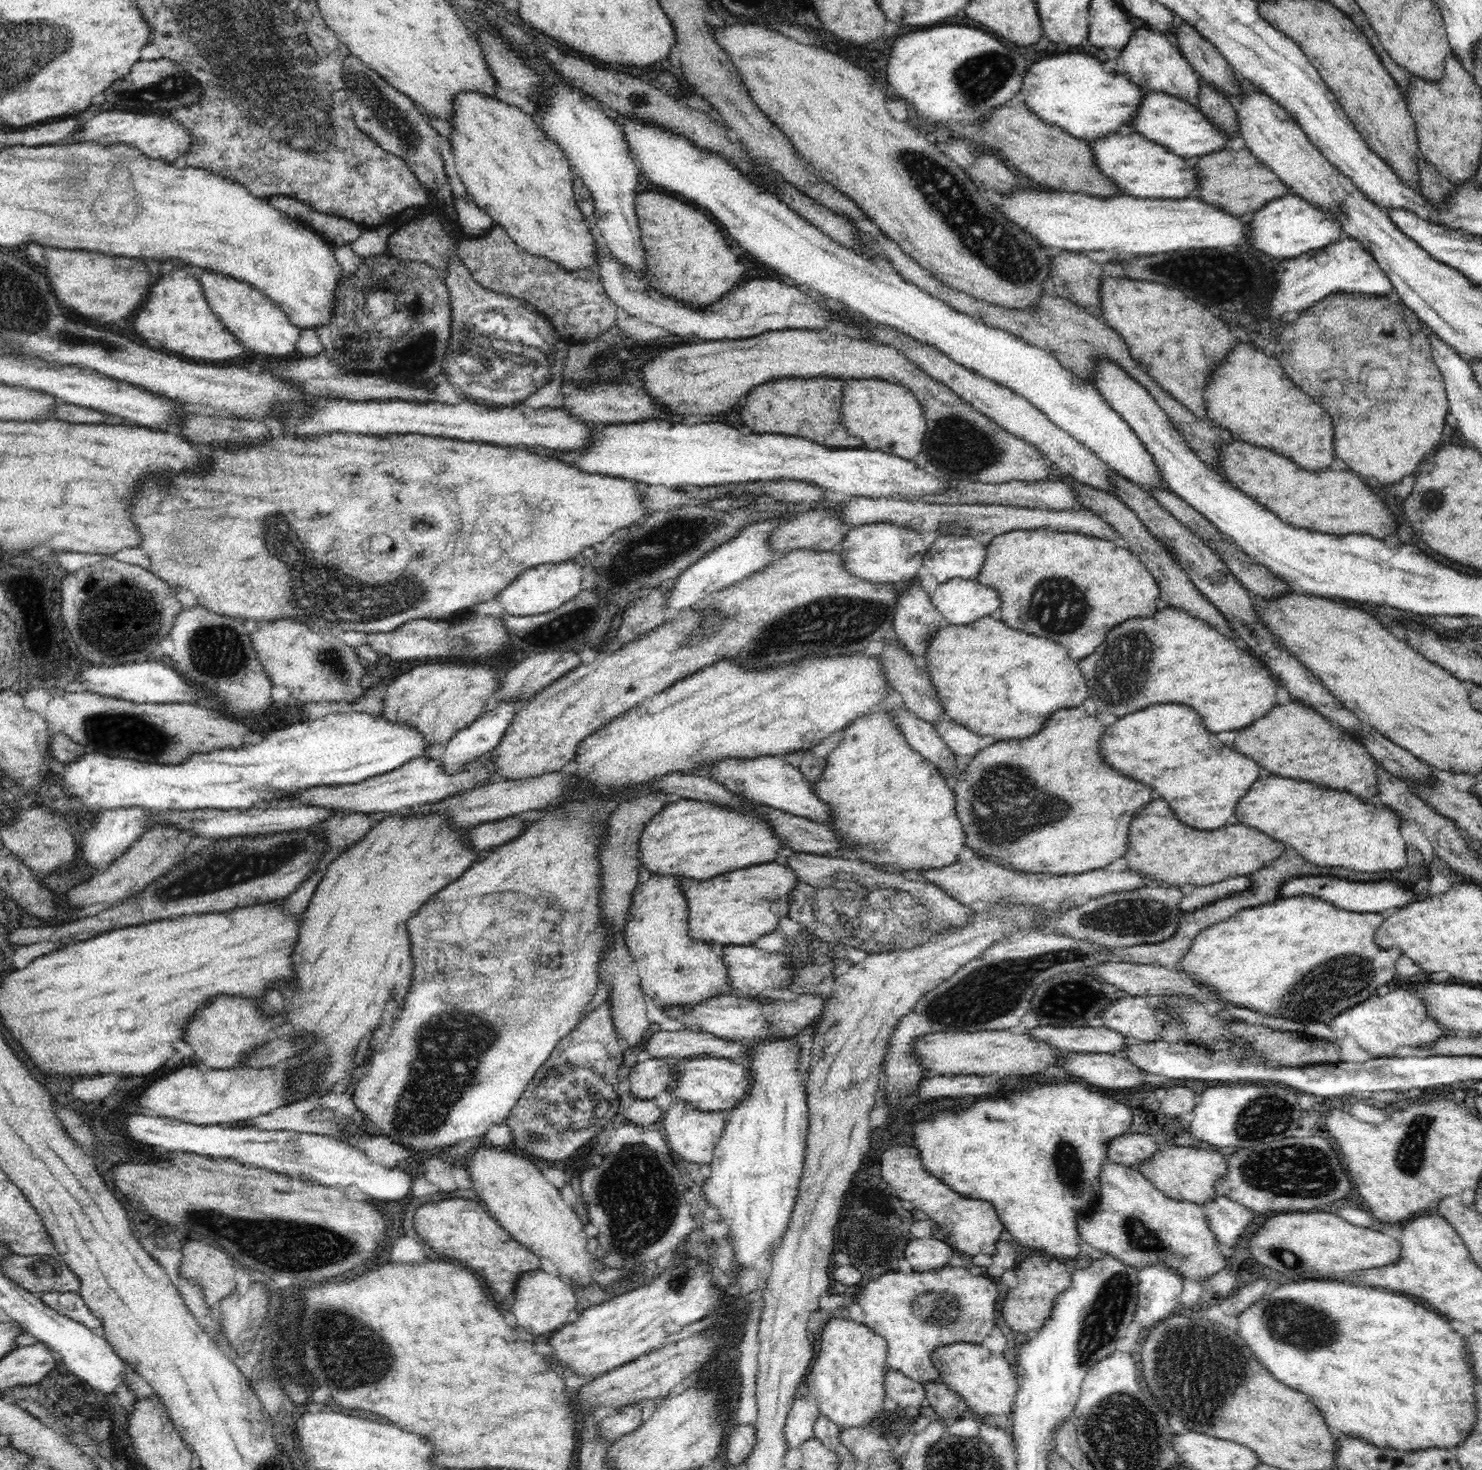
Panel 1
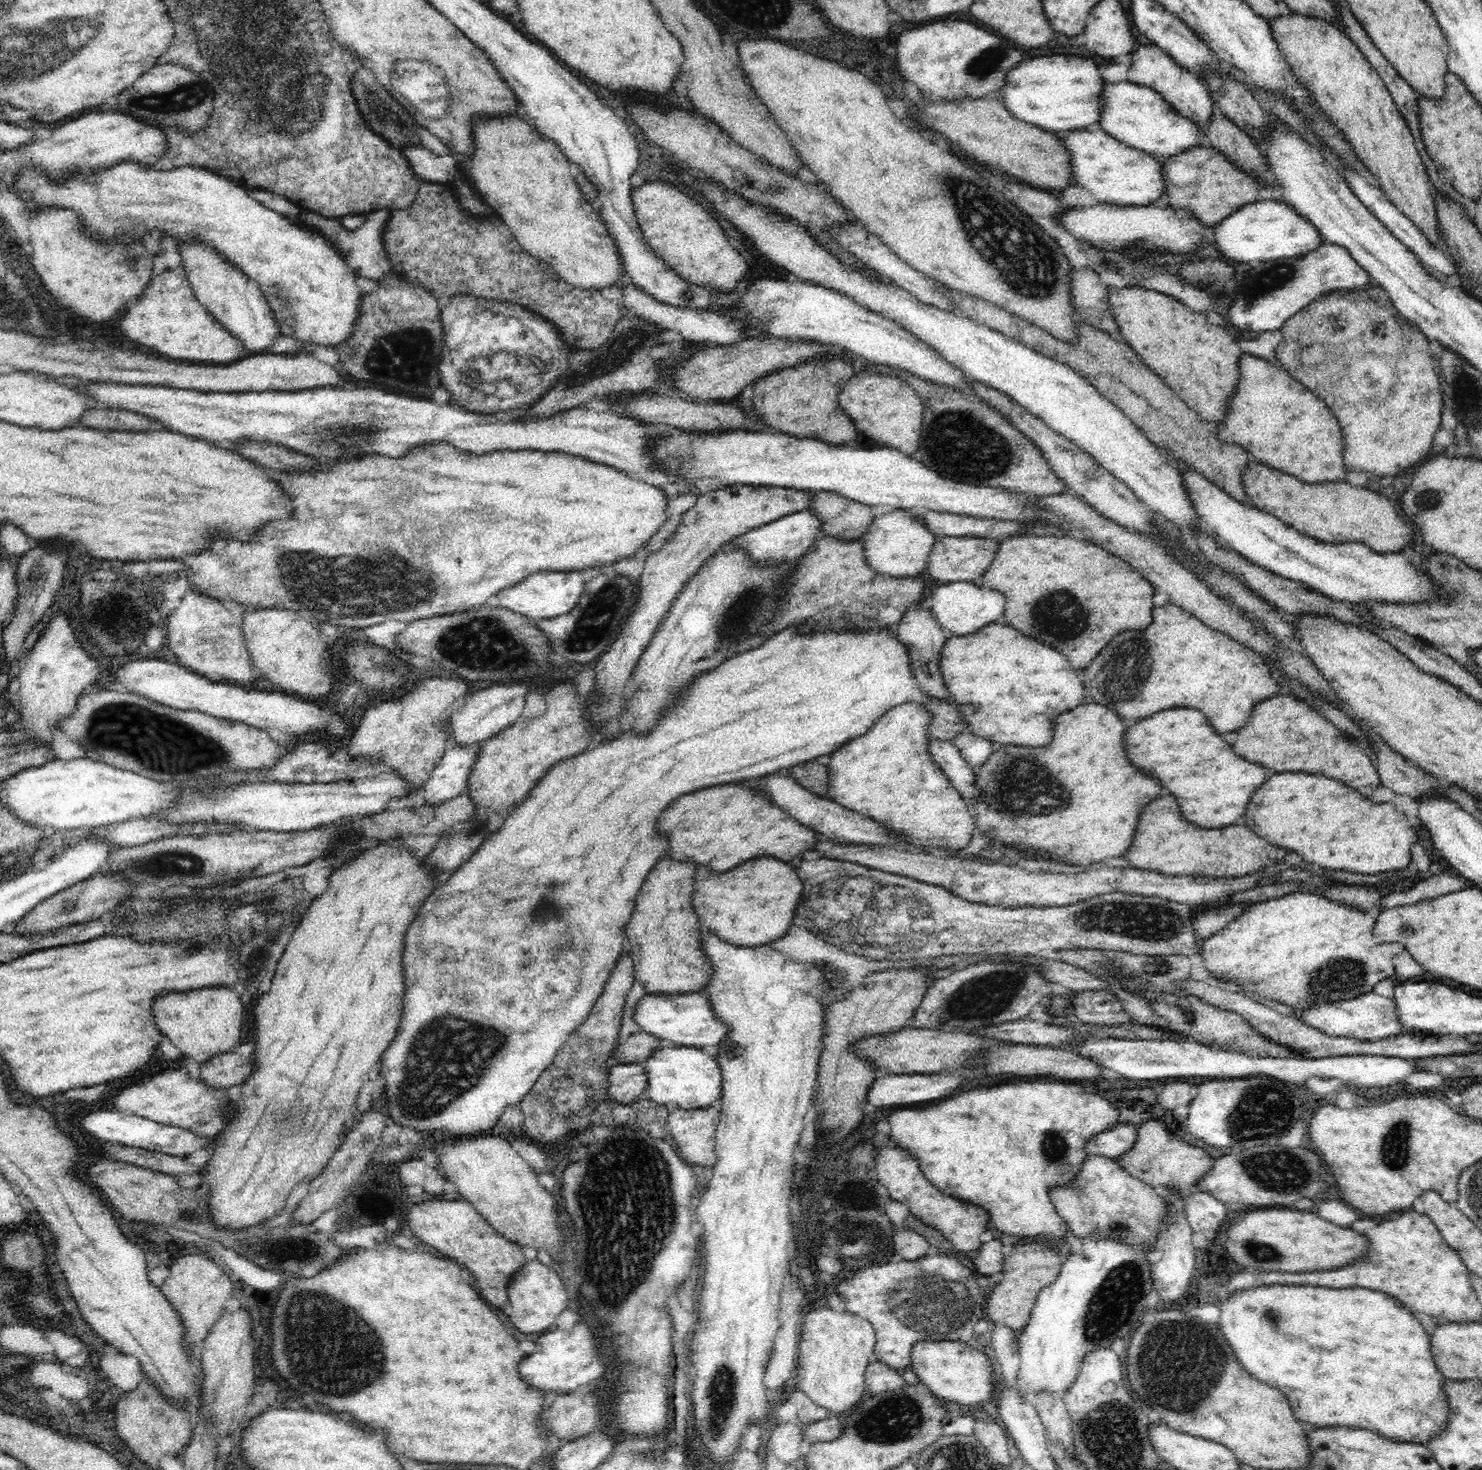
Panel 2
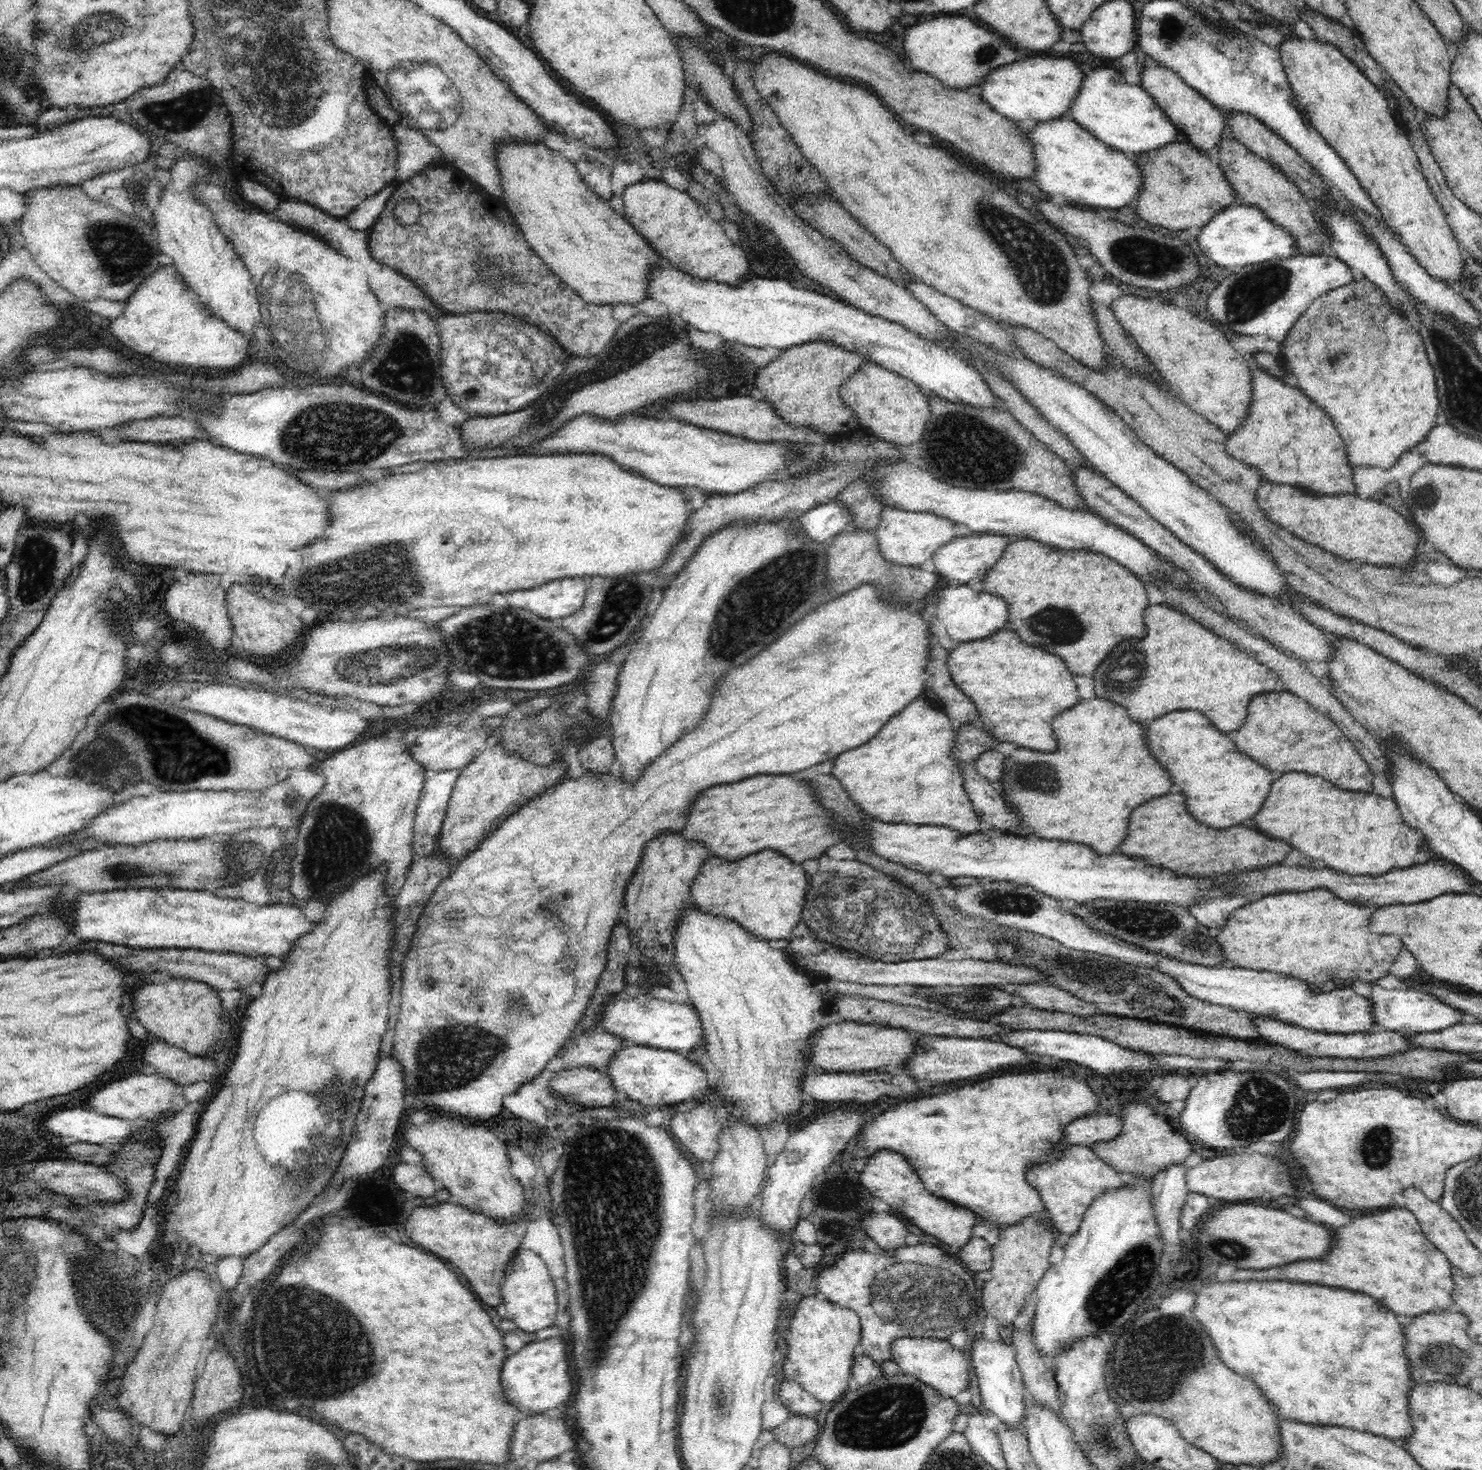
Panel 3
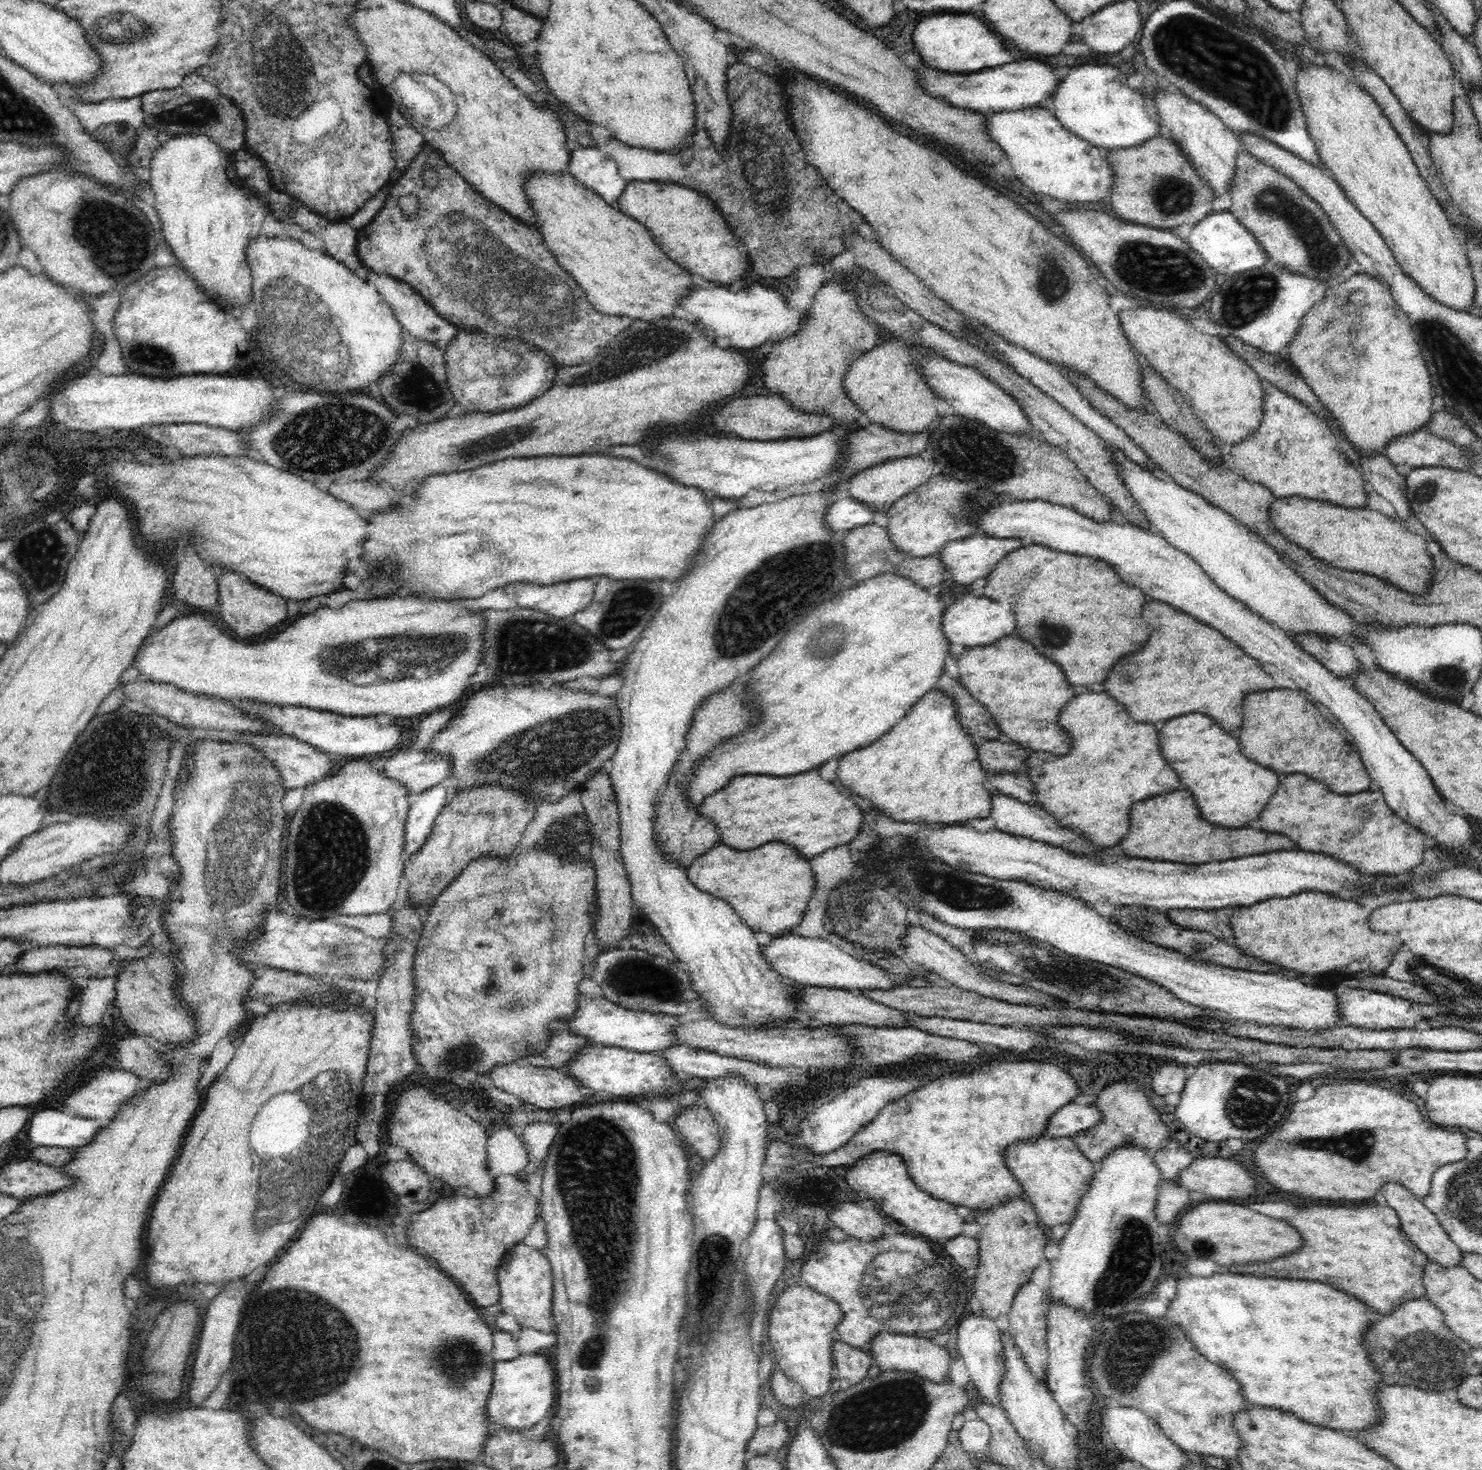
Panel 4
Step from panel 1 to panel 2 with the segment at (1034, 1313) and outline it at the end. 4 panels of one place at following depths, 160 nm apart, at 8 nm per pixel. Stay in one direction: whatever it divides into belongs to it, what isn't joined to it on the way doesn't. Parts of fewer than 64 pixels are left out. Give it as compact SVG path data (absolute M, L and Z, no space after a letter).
M1036 1239L1022 1240L1019 1245L1014 1246L1012 1254L1004 1259L1001 1270L1004 1278L996 1283L988 1296L988 1306L985 1307L987 1318L991 1318L993 1322L1000 1322L1015 1332L1023 1330L1027 1325L1038 1293L1056 1280L1061 1266L1065 1263L1064 1258L1060 1258L1058 1250L1048 1245L1048 1242L1036 1241Z

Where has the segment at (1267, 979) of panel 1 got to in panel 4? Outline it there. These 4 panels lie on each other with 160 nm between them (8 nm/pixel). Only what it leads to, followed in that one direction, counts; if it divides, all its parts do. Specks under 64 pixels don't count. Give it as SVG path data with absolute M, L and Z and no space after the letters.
M1304 891L1300 894L1286 896L1286 898L1268 898L1252 904L1252 906L1233 907L1230 919L1233 937L1231 939L1240 952L1253 956L1268 964L1278 964L1277 968L1288 968L1290 974L1288 978L1294 978L1292 974L1308 974L1308 976L1322 976L1322 974L1342 974L1348 970L1360 972L1370 970L1376 976L1388 968L1392 958L1397 953L1402 940L1398 934L1388 934L1388 932L1378 932L1368 926L1368 918L1374 908L1382 906L1384 902L1368 898L1366 904L1358 904L1359 901L1350 898L1341 898L1326 892Z

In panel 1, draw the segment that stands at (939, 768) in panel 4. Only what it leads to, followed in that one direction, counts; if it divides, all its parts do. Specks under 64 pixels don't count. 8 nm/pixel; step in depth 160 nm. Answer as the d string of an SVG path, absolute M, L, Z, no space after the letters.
M892 708L861 717L845 730L842 740L828 755L820 780L812 784L812 790L824 804L828 802L834 812L836 822L832 826L844 838L844 858L862 858L874 862L870 865L892 866L905 875L912 875L912 870L943 869L959 860L960 849L965 845L964 825L960 824L956 812L956 795L939 769L927 764L919 752L912 750L895 726L890 710Z

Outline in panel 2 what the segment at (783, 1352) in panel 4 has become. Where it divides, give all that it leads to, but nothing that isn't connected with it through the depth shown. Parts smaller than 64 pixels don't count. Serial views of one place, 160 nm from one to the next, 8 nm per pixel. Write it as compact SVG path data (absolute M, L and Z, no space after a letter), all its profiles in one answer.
M829 1306L806 1314L798 1353L796 1389L789 1394L804 1425L836 1414L849 1414L868 1392L864 1391L865 1370L873 1361L876 1335L872 1324L850 1311L840 1313Z

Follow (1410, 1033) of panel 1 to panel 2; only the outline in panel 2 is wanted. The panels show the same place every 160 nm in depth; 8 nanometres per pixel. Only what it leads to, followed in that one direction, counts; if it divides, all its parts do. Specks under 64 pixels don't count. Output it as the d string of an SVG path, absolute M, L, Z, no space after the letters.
M1368 991L1359 997L1333 1002L1326 1005L1314 1005L1307 1009L1298 1009L1293 1012L1289 1006L1282 1008L1291 1016L1296 1016L1304 1024L1313 1026L1333 1037L1356 1038L1361 1041L1374 1042L1383 1038L1395 1037L1398 1033L1406 1031L1403 1023L1399 1020L1398 1006L1395 998L1384 997Z

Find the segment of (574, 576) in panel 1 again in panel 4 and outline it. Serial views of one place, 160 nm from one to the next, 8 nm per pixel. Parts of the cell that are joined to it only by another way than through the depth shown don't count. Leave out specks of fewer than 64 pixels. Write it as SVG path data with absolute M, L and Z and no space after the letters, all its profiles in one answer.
M595 578L558 582L550 586L518 583L505 588L520 609L536 608L554 618L572 618L593 600Z

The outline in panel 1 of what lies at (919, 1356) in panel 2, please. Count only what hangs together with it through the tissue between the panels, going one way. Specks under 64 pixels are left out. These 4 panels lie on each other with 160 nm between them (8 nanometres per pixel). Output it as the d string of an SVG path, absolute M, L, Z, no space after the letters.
M955 1342L944 1348L938 1348L931 1354L931 1359L939 1369L940 1382L959 1394L970 1410L978 1414L988 1414L988 1416L1007 1415L1010 1410L1013 1412L1018 1385L1016 1376L1003 1354L992 1354L987 1347L982 1348L975 1343Z

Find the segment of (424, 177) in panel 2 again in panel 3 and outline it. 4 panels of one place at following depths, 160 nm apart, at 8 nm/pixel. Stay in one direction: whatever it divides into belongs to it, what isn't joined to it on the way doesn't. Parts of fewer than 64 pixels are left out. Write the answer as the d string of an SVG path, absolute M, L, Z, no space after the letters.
M403 121L391 128L398 153L396 182L406 181L434 164L451 164L441 150L413 125Z

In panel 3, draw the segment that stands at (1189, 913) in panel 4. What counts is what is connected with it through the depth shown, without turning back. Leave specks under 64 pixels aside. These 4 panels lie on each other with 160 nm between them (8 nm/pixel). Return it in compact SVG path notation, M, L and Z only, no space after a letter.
M1230 894L1230 896L1214 896L1189 905L1187 909L1202 926L1207 926L1209 929L1219 932L1224 928L1225 922L1228 922L1230 915L1248 903L1248 899Z

